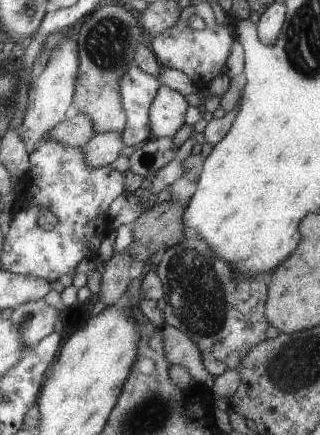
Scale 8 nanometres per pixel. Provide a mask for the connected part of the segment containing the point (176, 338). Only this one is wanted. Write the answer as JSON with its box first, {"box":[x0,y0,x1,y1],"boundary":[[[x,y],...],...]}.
{"box":[160,323,214,387],"boundary":[[[165,323],[160,330],[167,363],[182,365],[190,374],[195,385],[210,387],[214,383],[214,377],[204,369],[200,351],[190,337],[184,332],[178,331],[174,326]]]}

